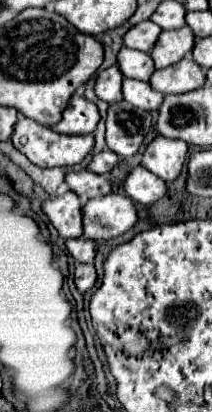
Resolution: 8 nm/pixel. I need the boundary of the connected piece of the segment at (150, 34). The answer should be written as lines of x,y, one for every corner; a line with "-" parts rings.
143,21
143,23
137,23
135,27
131,27
131,29
125,33
123,41
125,41
125,45
131,47
131,49
149,53
151,47
157,43
159,33
161,33
161,27
157,27
157,23

